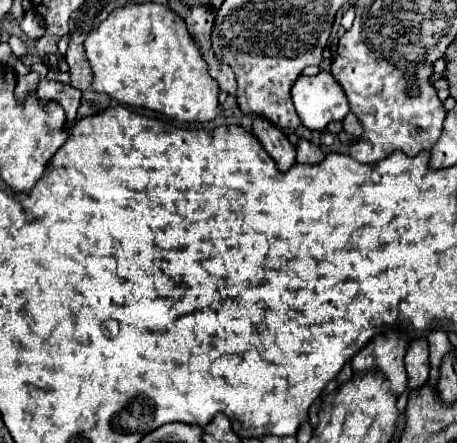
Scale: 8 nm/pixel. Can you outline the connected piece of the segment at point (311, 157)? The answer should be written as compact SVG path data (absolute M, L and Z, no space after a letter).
M299 140L299 144L297 144L297 162L299 164L319 164L323 158L325 158L325 152L319 146L315 146L307 140Z

